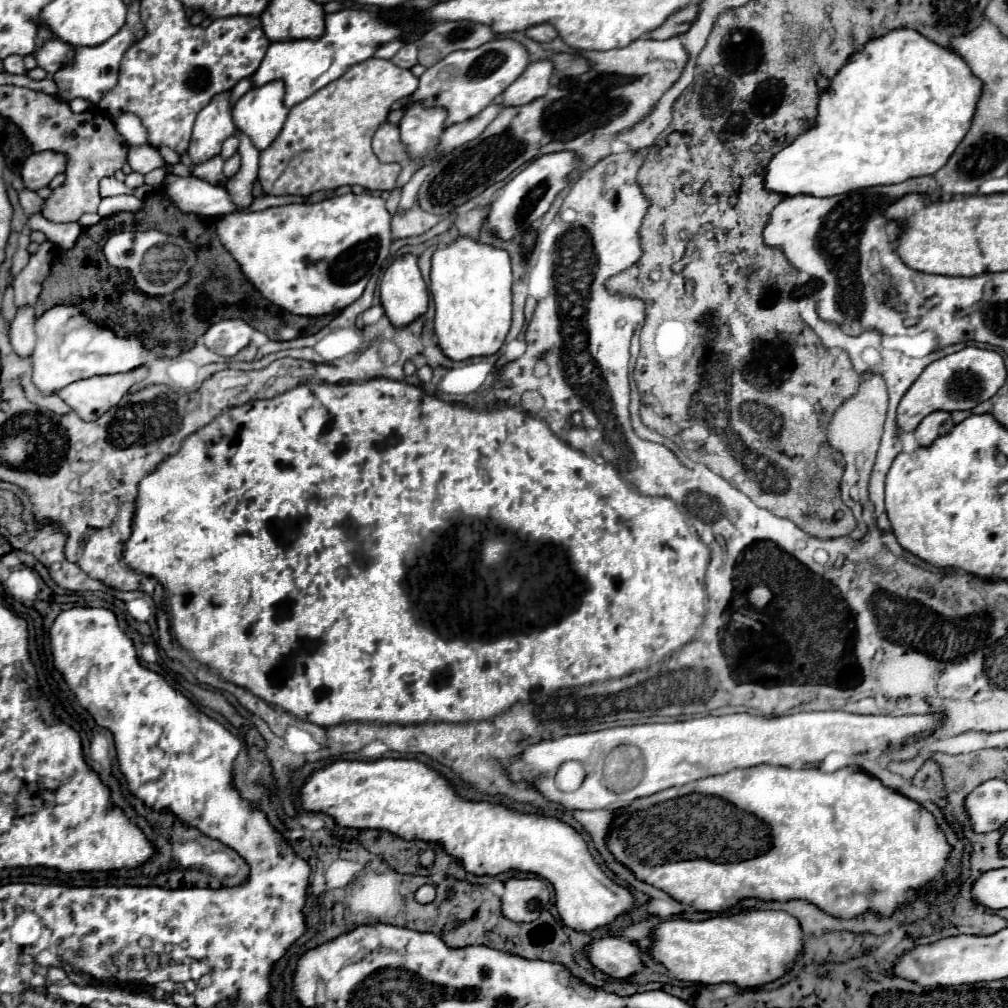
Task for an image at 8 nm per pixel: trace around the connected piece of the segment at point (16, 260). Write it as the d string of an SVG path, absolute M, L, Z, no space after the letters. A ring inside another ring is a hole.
M18 248L18 250L16 250L16 254L14 254L14 258L12 258L12 274L14 274L14 276L28 264L28 258L30 258L30 254L28 254L26 248Z

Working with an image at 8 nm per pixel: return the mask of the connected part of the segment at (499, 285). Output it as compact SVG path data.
M458 238L454 244L434 252L430 274L430 290L436 306L434 334L450 360L492 356L502 348L512 316L510 284L510 256L504 250L470 238Z

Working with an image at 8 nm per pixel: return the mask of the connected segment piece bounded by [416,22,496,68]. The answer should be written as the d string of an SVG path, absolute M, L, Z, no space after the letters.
M446 22L446 24L434 24L416 44L418 44L418 64L422 66L434 66L442 58L446 58L450 52L456 50L470 50L486 44L496 34L482 26L472 22Z

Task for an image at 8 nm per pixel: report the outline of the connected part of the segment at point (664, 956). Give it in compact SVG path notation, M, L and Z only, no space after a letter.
M736 912L726 916L708 918L702 922L690 922L690 920L664 920L652 928L652 946L650 956L664 964L668 972L674 974L674 978L684 982L696 982L696 984L720 984L720 982L734 982L742 988L748 986L760 986L766 982L772 982L782 976L782 970L786 970L796 954L802 950L802 930L796 920L792 920L784 912Z

